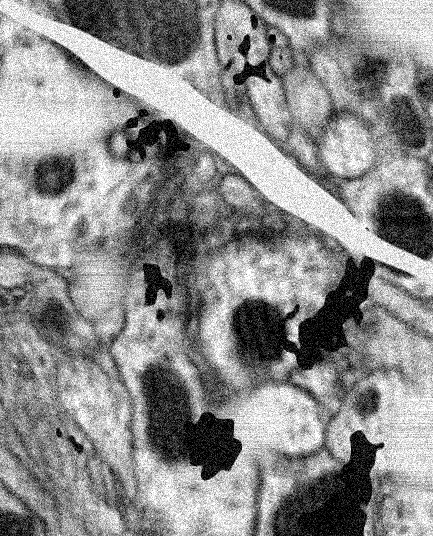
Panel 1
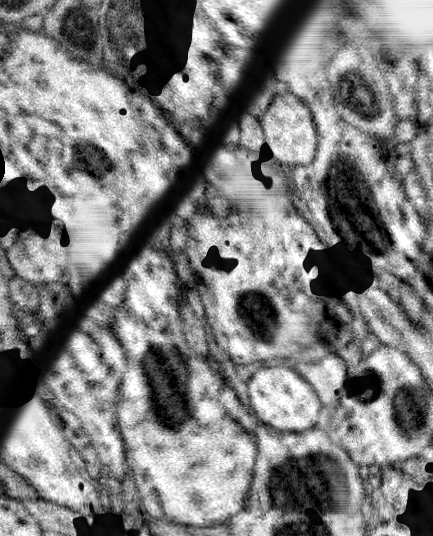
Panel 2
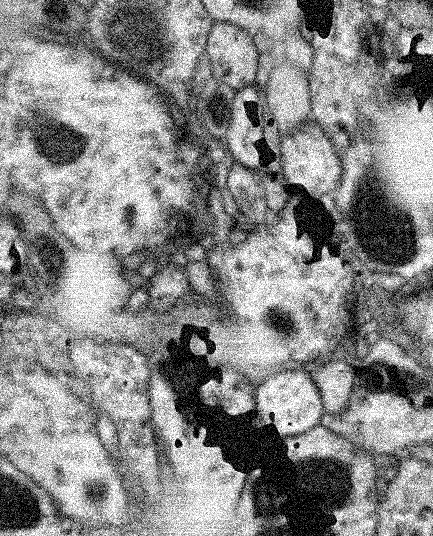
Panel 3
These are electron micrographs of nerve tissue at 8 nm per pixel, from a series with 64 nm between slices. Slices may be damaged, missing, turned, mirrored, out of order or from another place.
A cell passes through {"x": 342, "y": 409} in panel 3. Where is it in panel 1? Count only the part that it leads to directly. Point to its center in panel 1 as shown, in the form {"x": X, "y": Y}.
{"x": 320, "y": 380}

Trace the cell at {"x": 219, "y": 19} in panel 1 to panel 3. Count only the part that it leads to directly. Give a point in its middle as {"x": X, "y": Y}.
{"x": 233, "y": 52}

